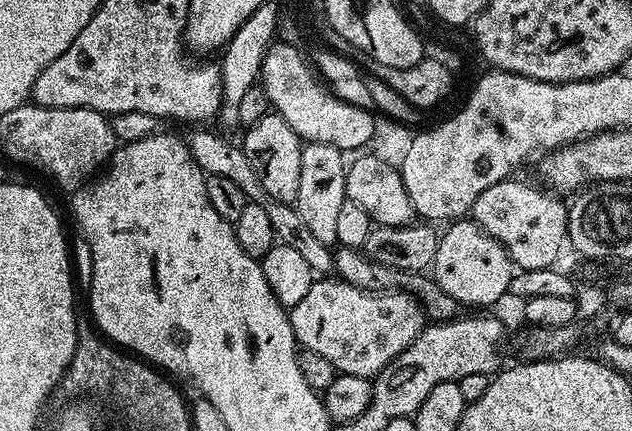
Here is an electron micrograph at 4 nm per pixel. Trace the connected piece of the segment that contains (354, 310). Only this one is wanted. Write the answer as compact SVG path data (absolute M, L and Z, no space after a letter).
M339 279L313 280L306 296L291 306L288 318L300 349L309 349L325 357L335 367L337 374L358 375L369 379L377 377L391 361L402 355L402 351L414 343L426 324L423 307L408 293L367 293Z

